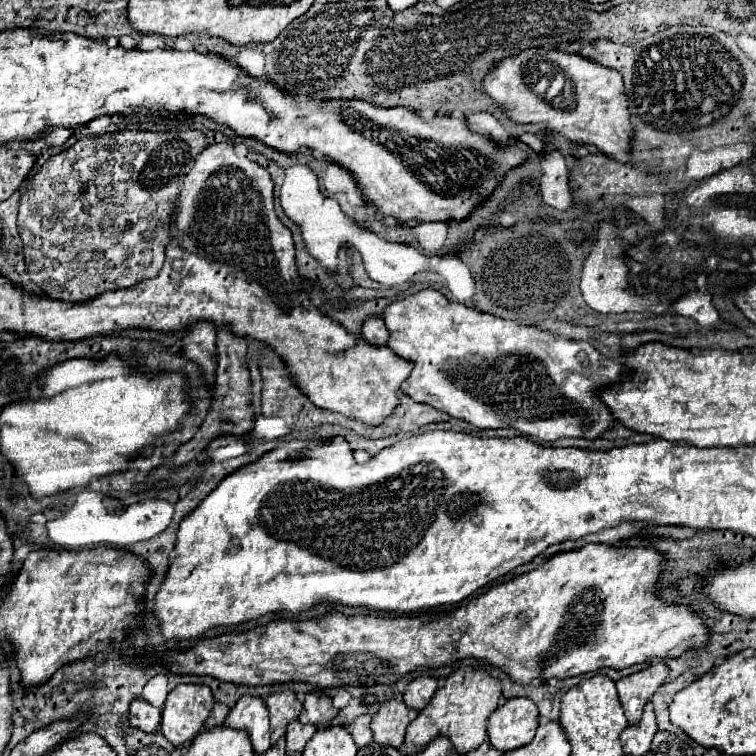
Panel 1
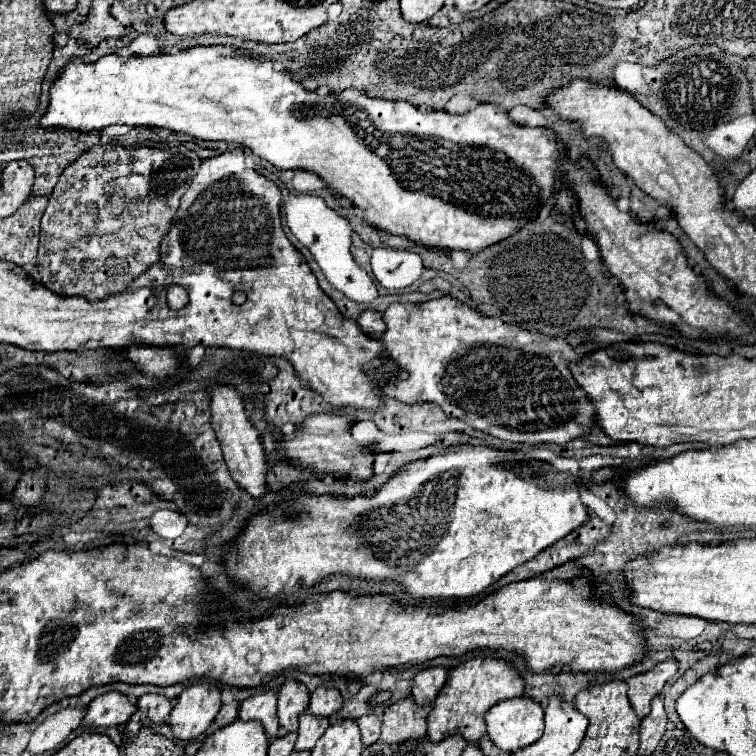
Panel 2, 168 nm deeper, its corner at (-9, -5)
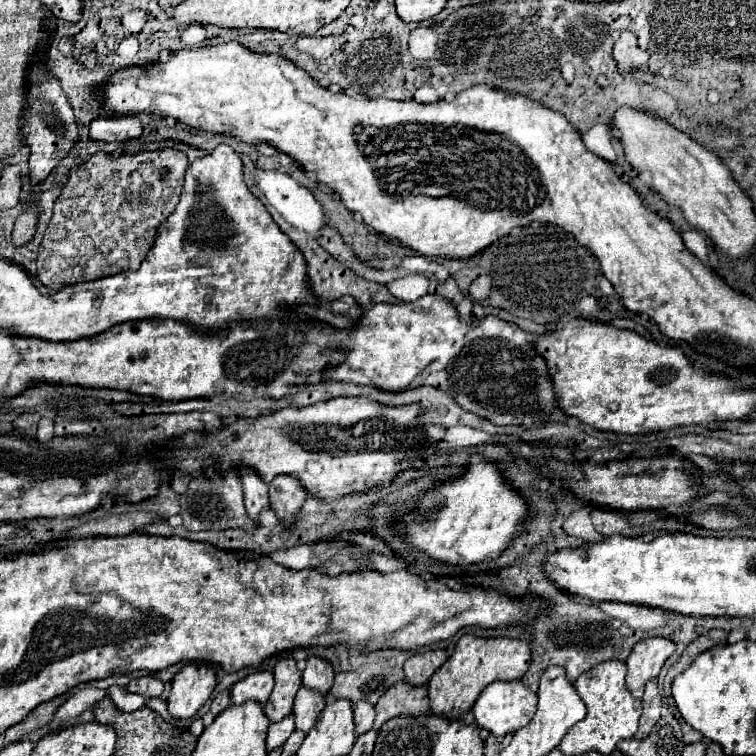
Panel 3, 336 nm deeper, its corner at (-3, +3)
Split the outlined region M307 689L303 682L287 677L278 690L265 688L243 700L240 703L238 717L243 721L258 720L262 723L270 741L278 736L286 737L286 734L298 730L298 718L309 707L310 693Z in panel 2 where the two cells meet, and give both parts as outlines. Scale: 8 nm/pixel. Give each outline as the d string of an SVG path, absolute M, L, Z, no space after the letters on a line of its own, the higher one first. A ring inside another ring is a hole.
M287 677L277 690L278 736L286 737L286 734L298 730L298 718L310 704L310 693L307 689L303 682Z
M262 689L240 703L238 717L243 721L258 720L270 741L278 737L278 693L274 689Z

